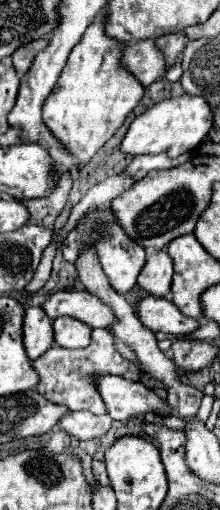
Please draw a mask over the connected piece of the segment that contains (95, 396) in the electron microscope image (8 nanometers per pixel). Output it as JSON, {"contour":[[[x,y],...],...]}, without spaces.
{"contour":[[[94,329],[92,343],[84,349],[60,349],[58,345],[54,345],[42,357],[38,357],[32,365],[40,375],[40,383],[36,387],[40,391],[40,395],[44,395],[52,403],[68,407],[70,411],[86,409],[95,415],[107,413],[104,401],[102,401],[100,393],[96,391],[96,377],[100,377],[102,373],[120,375],[130,381],[142,381],[142,377],[144,377],[144,373],[140,373],[138,365],[132,365],[132,361],[128,361],[120,353],[116,353],[112,333],[108,333],[108,329]]]}

